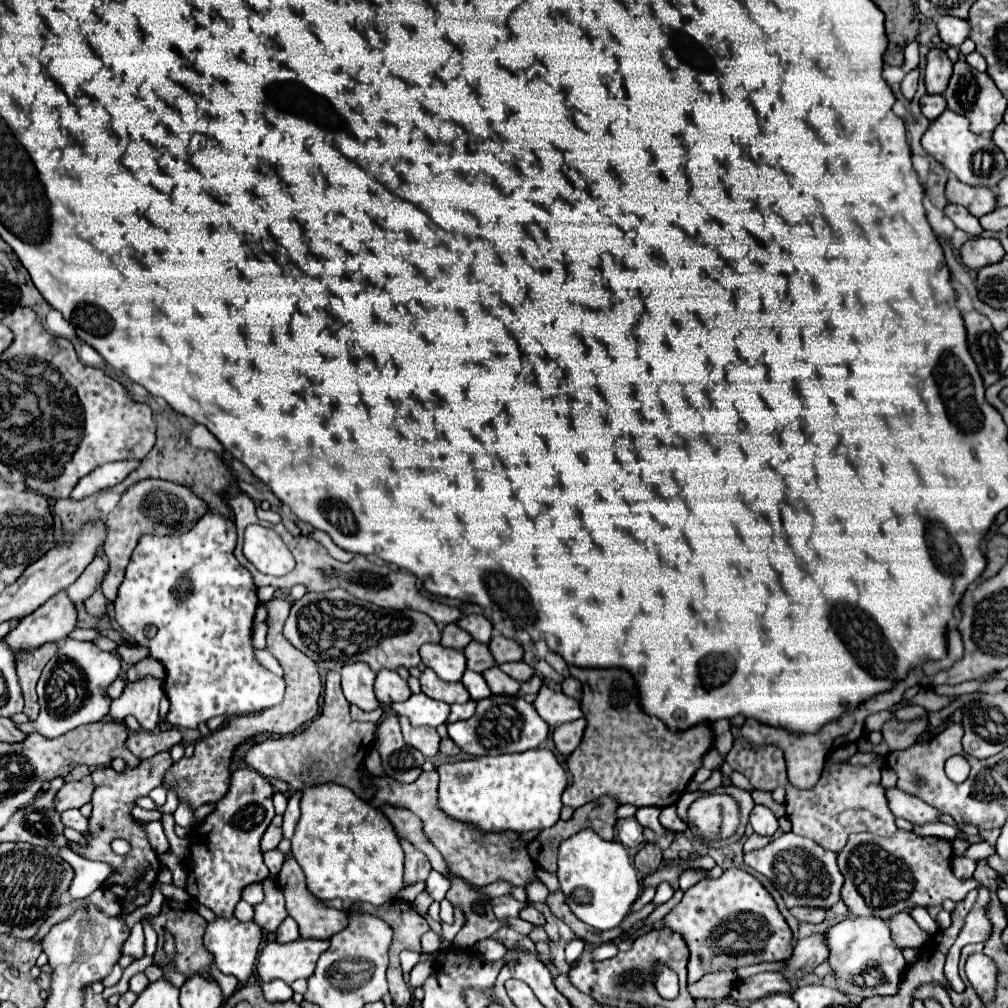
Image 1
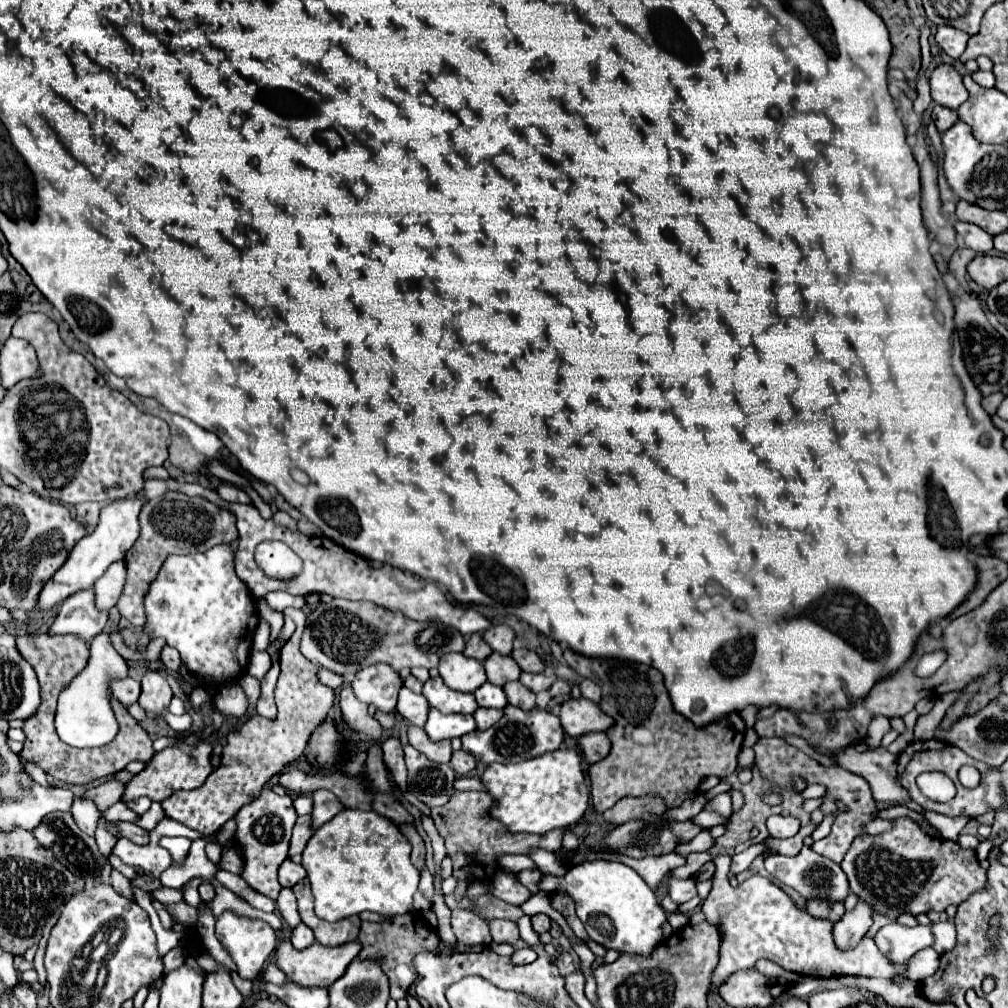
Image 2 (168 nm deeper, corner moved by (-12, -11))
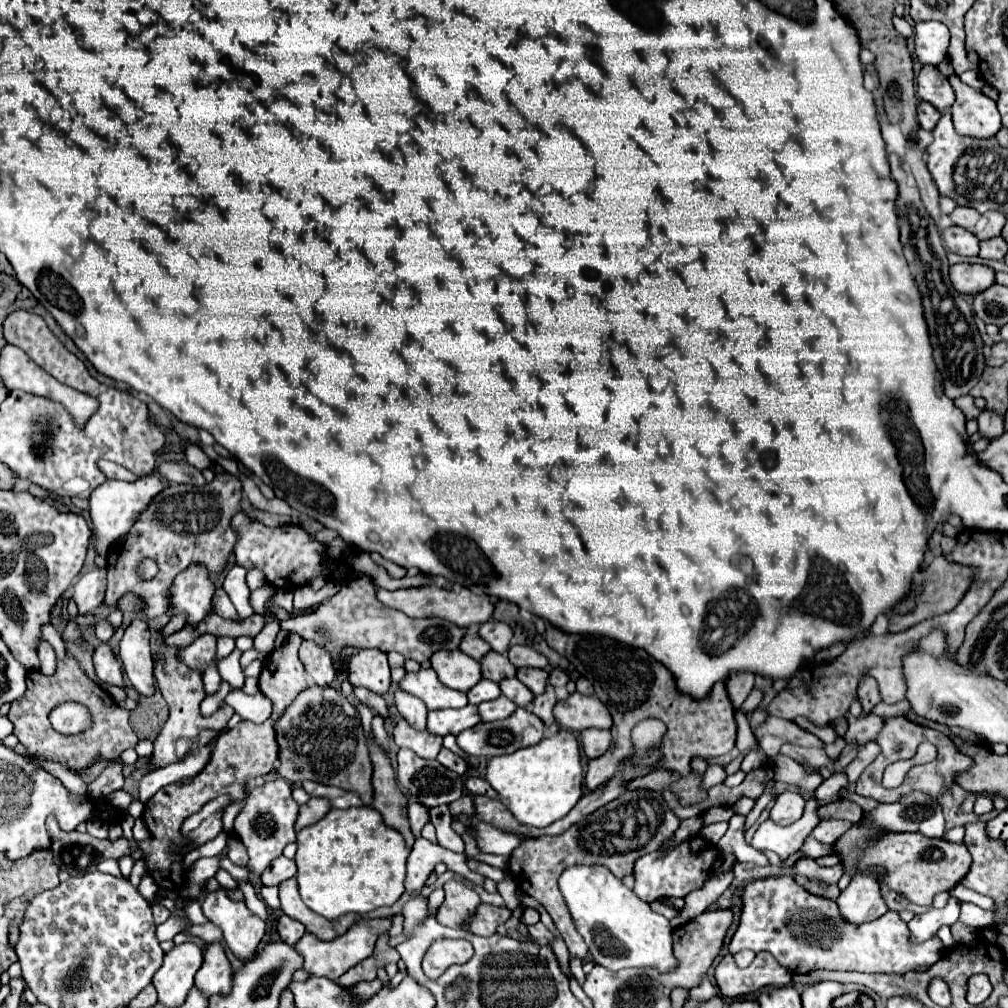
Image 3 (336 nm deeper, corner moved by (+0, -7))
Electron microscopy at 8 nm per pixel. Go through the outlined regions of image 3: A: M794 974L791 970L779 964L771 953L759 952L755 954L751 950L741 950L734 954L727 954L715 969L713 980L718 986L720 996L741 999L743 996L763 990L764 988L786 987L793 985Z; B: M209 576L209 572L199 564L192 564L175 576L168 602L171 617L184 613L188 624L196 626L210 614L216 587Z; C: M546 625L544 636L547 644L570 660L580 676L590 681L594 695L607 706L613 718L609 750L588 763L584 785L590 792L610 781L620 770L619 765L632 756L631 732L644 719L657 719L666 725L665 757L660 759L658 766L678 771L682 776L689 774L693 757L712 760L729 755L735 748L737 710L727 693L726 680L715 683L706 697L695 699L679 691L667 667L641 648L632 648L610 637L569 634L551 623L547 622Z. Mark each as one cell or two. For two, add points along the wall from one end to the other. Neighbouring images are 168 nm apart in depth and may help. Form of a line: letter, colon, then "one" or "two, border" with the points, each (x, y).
A: two, border (732, 954), (734, 962), (740, 967), (746, 966), (756, 954)
B: one
C: one

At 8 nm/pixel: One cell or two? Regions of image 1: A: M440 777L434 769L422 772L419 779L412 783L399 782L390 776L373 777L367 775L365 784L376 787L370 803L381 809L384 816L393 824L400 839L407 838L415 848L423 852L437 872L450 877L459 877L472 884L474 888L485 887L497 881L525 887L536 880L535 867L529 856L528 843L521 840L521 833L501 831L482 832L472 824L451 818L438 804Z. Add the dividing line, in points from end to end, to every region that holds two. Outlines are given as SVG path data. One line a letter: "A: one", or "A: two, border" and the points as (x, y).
A: two, border (380, 808), (389, 804), (412, 811), (422, 822), (426, 837), (440, 853), (447, 874)

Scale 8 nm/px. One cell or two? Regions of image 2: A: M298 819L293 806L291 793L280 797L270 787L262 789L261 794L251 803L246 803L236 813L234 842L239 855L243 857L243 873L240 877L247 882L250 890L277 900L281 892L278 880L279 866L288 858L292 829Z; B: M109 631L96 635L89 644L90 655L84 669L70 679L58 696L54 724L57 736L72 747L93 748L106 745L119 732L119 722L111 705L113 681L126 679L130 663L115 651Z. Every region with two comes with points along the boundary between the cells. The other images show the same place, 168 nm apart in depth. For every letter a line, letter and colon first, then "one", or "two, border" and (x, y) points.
A: one
B: one

